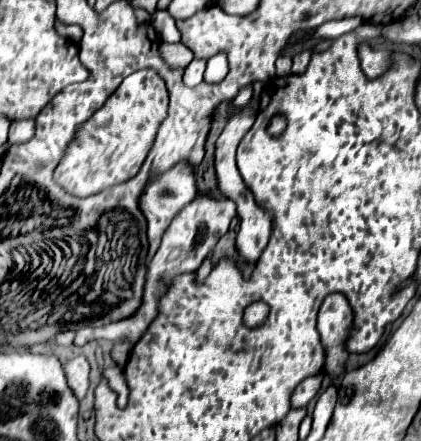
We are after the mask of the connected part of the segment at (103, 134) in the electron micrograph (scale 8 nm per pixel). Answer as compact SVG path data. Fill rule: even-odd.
M139 70L127 76L103 108L99 108L91 120L81 124L65 158L55 168L55 182L73 196L89 196L135 176L153 144L161 120L165 118L167 102L165 82L155 70Z

